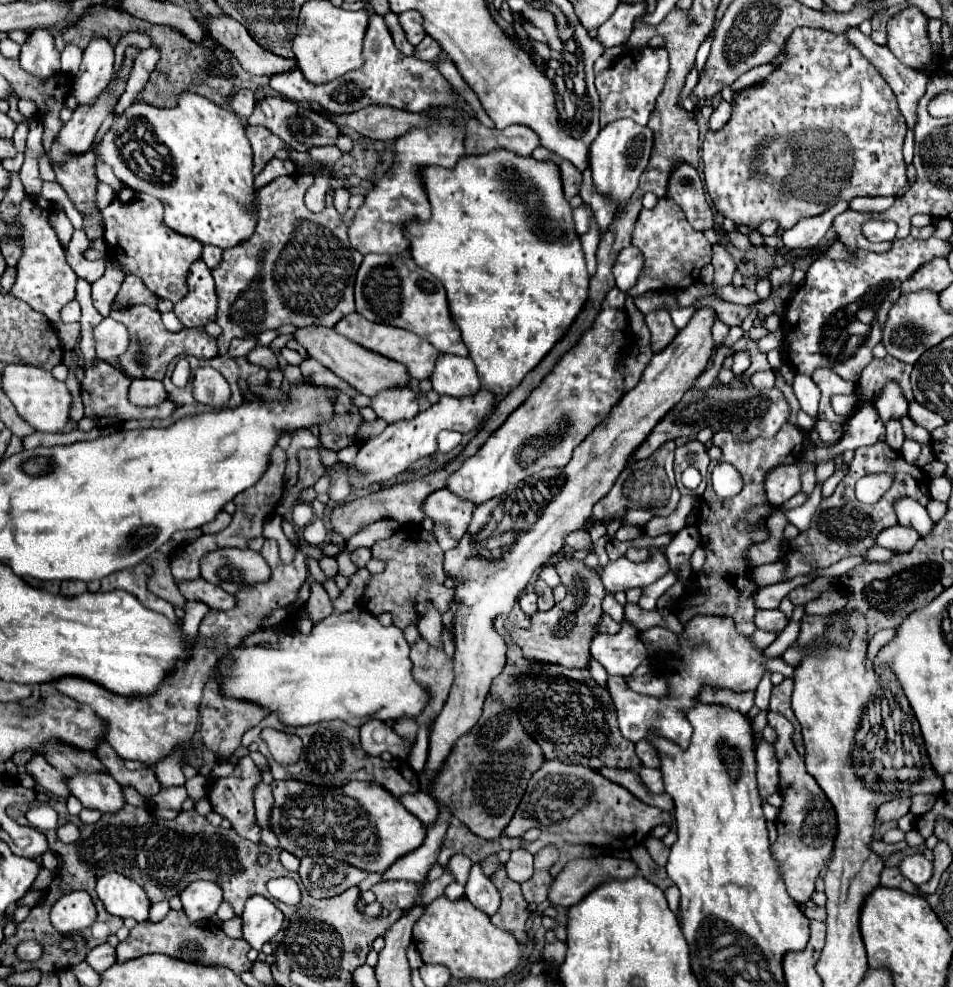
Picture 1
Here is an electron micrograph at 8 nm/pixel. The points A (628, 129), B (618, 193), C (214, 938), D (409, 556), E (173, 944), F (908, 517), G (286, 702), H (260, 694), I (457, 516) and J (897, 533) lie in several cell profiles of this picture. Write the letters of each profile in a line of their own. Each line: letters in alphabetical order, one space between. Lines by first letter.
A B
C E
D
F
G H
I
J

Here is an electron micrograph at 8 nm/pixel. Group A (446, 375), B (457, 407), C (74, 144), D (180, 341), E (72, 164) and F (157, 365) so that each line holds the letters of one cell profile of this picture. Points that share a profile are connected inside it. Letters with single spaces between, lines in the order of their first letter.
A
B
C
D F
E

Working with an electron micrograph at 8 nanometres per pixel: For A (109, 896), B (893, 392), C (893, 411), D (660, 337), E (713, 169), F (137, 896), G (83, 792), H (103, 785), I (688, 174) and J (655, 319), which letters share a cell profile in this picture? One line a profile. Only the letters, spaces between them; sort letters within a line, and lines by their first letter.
A F
B C
D J
E
G H
I

